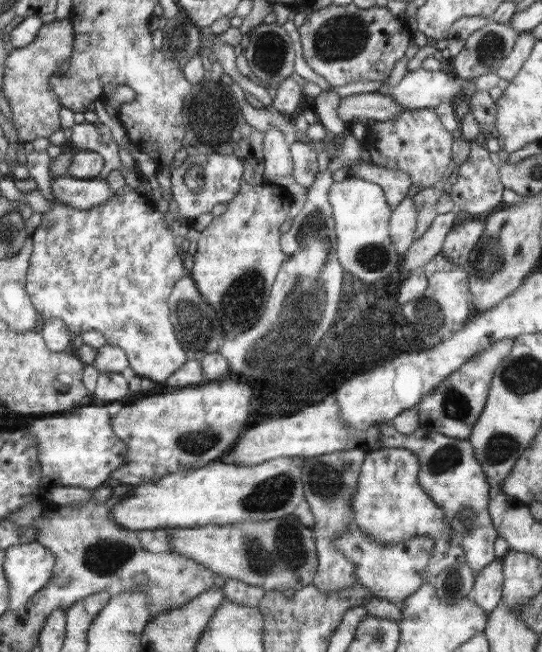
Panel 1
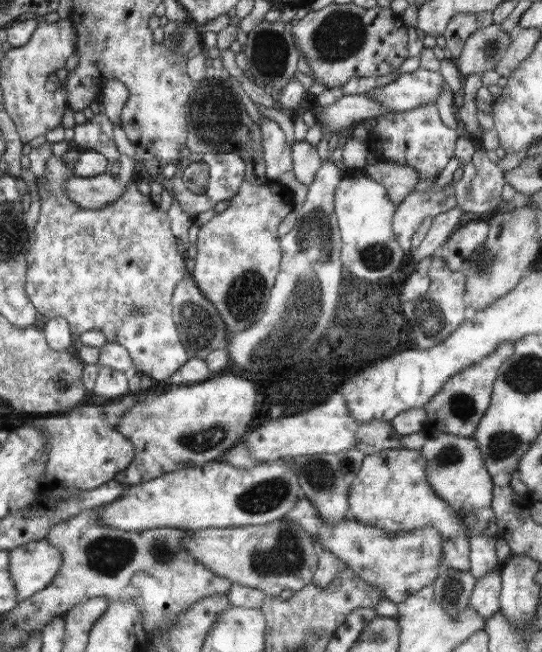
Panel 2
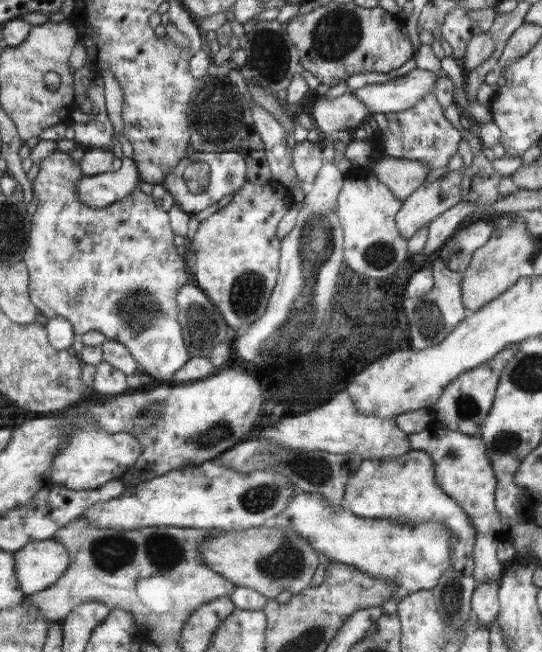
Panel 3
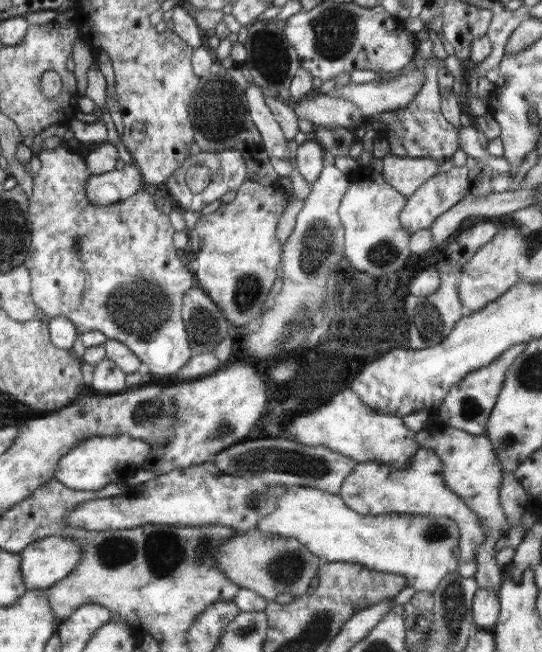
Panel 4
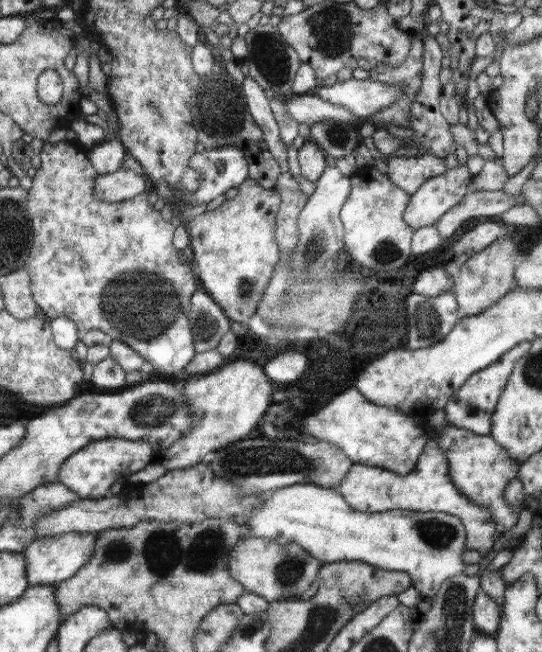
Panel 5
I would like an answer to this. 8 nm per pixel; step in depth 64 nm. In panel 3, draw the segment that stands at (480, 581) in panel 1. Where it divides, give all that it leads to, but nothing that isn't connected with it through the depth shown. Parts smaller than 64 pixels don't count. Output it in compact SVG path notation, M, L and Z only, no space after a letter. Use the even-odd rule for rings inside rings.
M485 580L477 586L477 590L473 592L471 598L471 610L473 616L483 624L483 628L497 620L499 612L501 612L501 604L499 604L499 580Z

